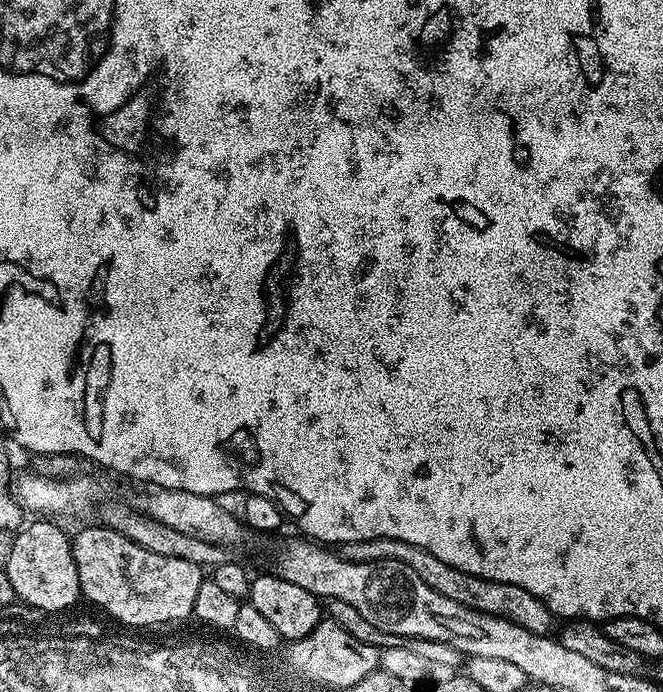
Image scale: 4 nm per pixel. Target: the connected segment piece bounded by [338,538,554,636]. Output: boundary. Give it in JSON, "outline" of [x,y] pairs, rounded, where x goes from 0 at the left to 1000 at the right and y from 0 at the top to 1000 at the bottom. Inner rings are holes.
{"outline":[[[588,777],[569,780],[541,780],[532,786],[516,786],[510,792],[511,802],[534,812],[558,812],[560,809],[599,809],[612,812],[661,858],[673,858],[673,864],[685,864],[685,870],[697,870],[697,876],[709,876],[722,884],[732,884],[751,893],[763,893],[793,910],[813,919],[828,918],[834,910],[836,892],[828,879],[805,858],[787,853],[787,847],[775,847],[769,841],[745,841],[715,829],[703,829],[697,824],[685,824],[685,818],[673,818],[673,812],[661,812],[655,801],[637,795],[623,786]]]}

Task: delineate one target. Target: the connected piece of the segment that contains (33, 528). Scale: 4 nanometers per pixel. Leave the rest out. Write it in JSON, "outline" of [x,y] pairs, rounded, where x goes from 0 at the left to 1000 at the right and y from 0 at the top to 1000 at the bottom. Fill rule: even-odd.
{"outline":[[[54,749],[50,751],[54,753],[48,759],[32,762],[18,776],[15,812],[9,816],[15,847],[21,847],[24,867],[39,871],[45,877],[62,879],[69,884],[95,884],[107,880],[115,873],[113,867],[119,868],[124,861],[118,841],[118,824],[109,799],[109,780],[87,759],[77,757],[77,754],[84,756],[77,750]]]}

